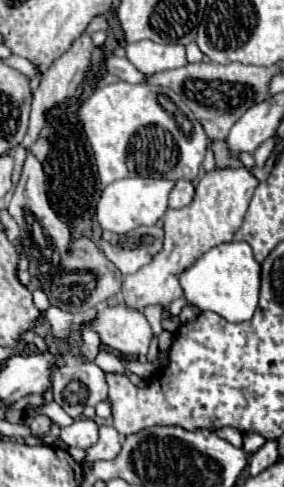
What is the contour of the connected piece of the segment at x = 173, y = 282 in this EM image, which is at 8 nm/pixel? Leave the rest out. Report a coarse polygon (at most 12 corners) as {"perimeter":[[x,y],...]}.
{"perimeter":[[210,170],[164,214],[164,244],[124,278],[128,308],[168,308],[180,274],[230,242],[258,180]]}

